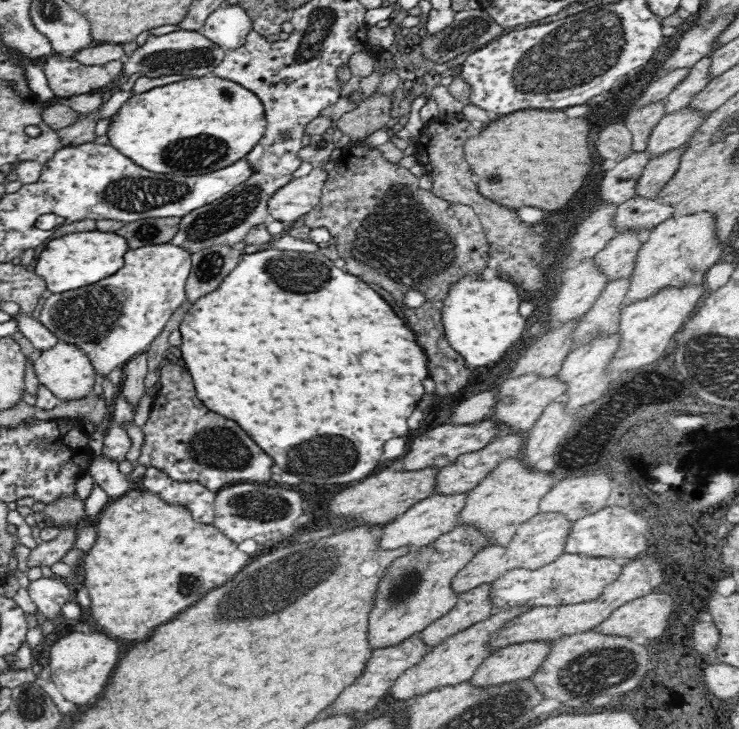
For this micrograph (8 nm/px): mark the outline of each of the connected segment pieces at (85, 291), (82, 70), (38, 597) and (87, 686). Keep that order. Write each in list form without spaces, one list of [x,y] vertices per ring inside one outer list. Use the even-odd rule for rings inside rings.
[[[171,242],[128,250],[124,266],[114,276],[77,288],[53,294],[41,310],[39,321],[59,340],[81,348],[94,365],[97,377],[108,376],[115,366],[149,350],[170,316],[186,300],[184,284],[191,270],[191,252]]]
[[[53,53],[42,60],[46,81],[57,98],[99,92],[123,70],[123,59],[88,66],[74,57]]]
[[[38,578],[29,581],[28,593],[38,610],[56,624],[62,624],[61,608],[70,598],[70,590],[58,578]]]
[[[70,631],[60,637],[50,648],[50,676],[55,682],[56,688],[66,700],[86,706],[94,704],[96,698],[100,696],[98,690],[102,692],[108,676],[112,674],[114,666],[118,664],[120,658],[120,648],[114,638],[108,638],[102,632],[82,632]]]

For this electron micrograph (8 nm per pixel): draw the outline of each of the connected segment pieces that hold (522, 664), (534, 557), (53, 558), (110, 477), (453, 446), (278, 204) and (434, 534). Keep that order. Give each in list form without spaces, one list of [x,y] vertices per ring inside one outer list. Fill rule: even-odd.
[[[532,641],[493,651],[483,659],[468,683],[480,688],[530,679],[548,656],[551,644],[552,642]]]
[[[538,513],[521,524],[512,536],[511,541],[504,547],[490,545],[477,552],[466,566],[452,578],[451,589],[454,593],[466,593],[482,584],[492,584],[505,572],[513,568],[525,568],[531,571],[538,570],[550,562],[554,562],[563,552],[568,530],[573,523],[560,513]]]
[[[76,525],[62,528],[58,538],[50,542],[42,541],[40,545],[30,550],[27,565],[41,568],[56,564],[70,548],[75,547],[74,540],[76,540]]]
[[[102,453],[93,456],[87,470],[94,484],[98,483],[98,486],[111,498],[126,494],[130,488],[128,482],[122,480],[122,474],[118,471],[119,464],[117,460],[111,460]]]
[[[491,419],[460,426],[452,424],[438,426],[434,430],[424,432],[422,436],[418,436],[418,438],[414,438],[410,442],[408,452],[398,460],[400,468],[396,468],[396,471],[417,471],[430,467],[440,469],[452,464],[460,455],[465,455],[467,452],[476,452],[484,448],[486,444],[490,444],[490,441],[492,441],[496,434],[498,434],[498,425]]]
[[[319,163],[308,176],[284,184],[270,196],[266,207],[274,220],[294,222],[318,204],[327,180],[327,173],[321,168],[323,165]]]
[[[466,493],[455,495],[436,495],[432,494],[428,498],[413,504],[404,514],[398,518],[385,523],[381,527],[381,536],[378,540],[378,549],[397,549],[408,547],[411,550],[417,550],[434,542],[441,534],[450,532],[456,527],[458,512],[464,508]]]

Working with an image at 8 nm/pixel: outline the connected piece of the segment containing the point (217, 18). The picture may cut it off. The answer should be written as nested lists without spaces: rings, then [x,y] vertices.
[[[222,2],[208,18],[200,31],[225,50],[240,48],[253,30],[250,15],[239,4]]]

